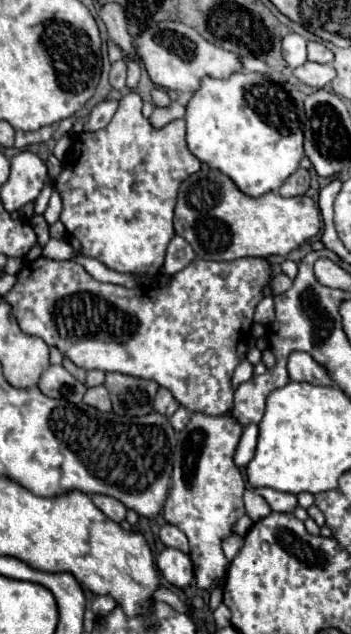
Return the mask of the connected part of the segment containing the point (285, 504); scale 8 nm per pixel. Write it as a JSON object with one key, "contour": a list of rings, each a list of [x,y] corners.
{"contour":[[[259,489],[261,497],[265,497],[265,501],[269,503],[271,511],[293,511],[297,507],[297,497],[291,493],[281,493],[275,489]]]}

